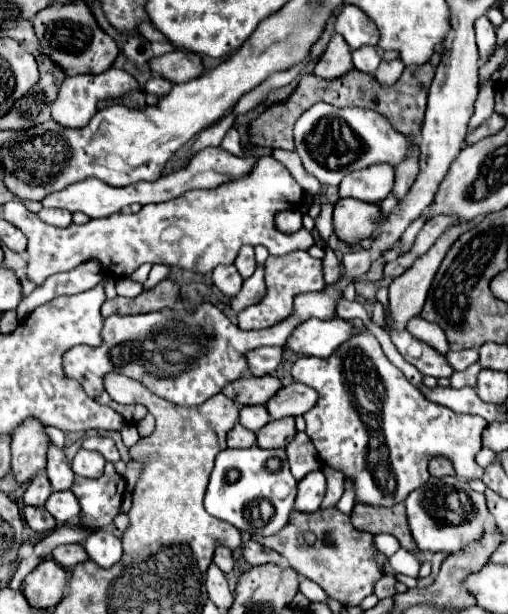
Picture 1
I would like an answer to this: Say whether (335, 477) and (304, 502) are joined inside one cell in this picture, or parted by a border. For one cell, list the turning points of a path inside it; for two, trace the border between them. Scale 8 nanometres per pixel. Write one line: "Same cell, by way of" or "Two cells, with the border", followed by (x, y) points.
Two cells, with the border (320, 508), (325, 493), (327, 492), (327, 478), (326, 475), (323, 473), (322, 468)

